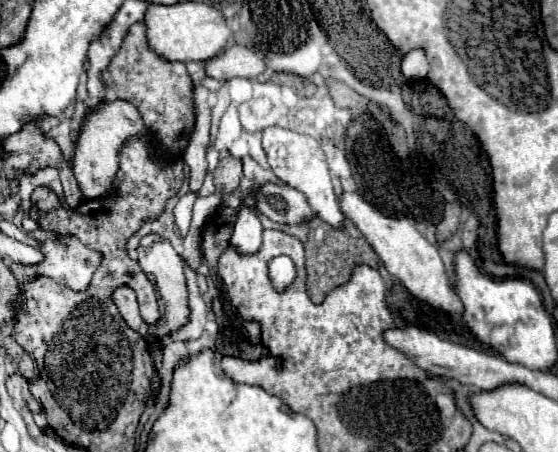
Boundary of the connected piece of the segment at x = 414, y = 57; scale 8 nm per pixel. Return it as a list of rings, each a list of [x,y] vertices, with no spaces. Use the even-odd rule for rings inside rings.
[[[415,48],[415,50],[407,52],[401,62],[401,72],[405,78],[425,78],[429,72],[429,62],[427,62],[427,56],[423,54],[423,50]]]

